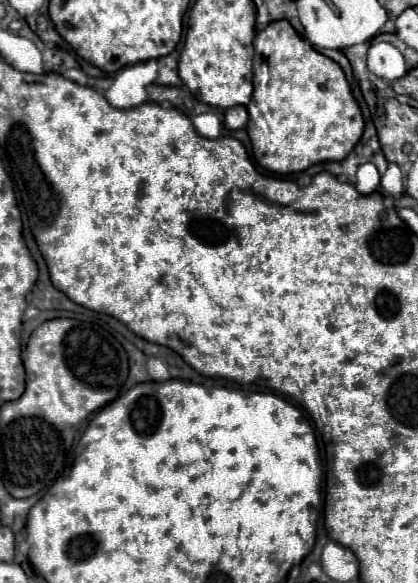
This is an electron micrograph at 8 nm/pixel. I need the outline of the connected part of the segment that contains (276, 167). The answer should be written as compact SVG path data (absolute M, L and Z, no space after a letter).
M274 21L254 37L253 95L246 106L249 120L246 130L252 142L254 159L262 169L286 175L304 171L316 163L342 161L364 133L362 111L352 95L344 71L330 57L314 51L288 21Z

